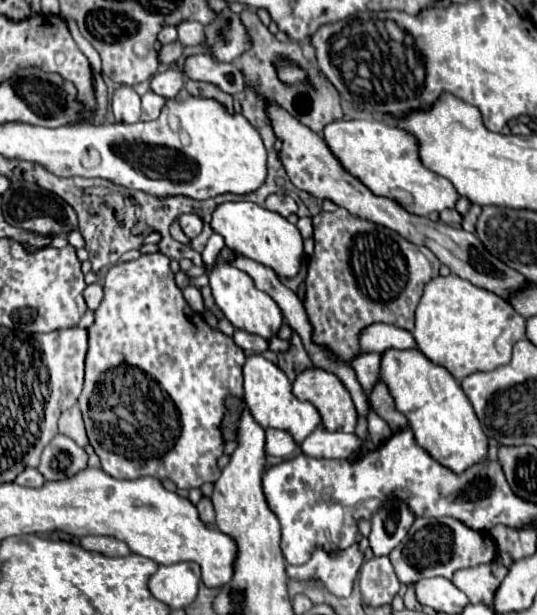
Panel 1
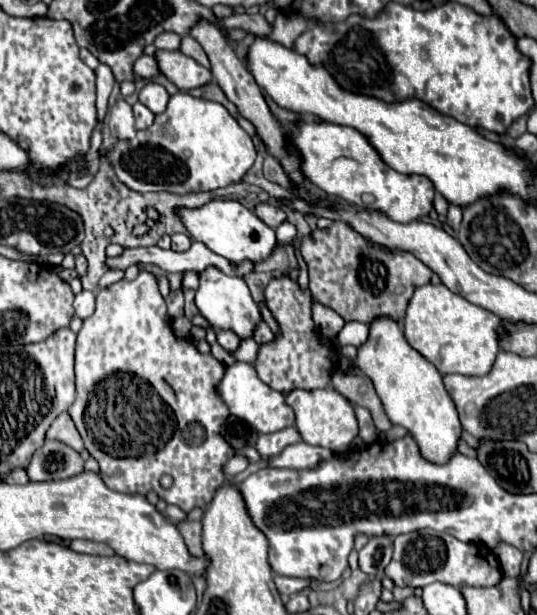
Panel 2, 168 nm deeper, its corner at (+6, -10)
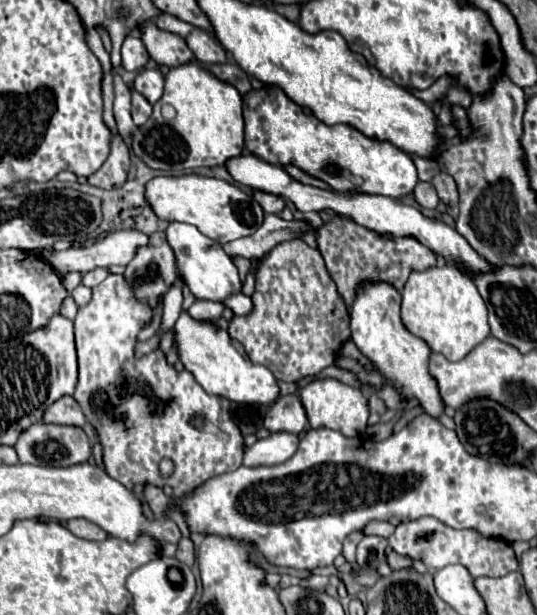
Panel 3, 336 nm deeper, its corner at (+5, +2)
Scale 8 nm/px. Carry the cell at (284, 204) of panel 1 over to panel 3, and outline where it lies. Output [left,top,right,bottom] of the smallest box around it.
[254,190,286,214]

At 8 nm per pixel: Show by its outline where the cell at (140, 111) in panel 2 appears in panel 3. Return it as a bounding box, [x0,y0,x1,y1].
[132,92,152,126]

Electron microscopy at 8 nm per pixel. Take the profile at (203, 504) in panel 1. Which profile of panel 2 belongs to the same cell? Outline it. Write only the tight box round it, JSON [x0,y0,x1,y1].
[179,520,203,556]

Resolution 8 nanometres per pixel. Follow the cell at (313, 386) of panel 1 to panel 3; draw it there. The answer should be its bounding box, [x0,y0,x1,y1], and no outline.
[298,378,368,438]

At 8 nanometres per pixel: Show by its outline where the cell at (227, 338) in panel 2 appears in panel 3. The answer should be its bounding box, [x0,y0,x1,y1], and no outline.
[188,300,224,322]

